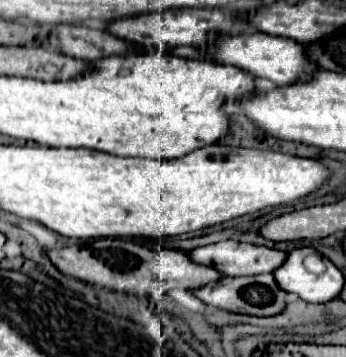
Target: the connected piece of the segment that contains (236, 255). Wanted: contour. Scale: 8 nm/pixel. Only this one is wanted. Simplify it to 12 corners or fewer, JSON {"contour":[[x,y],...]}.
{"contour":[[220,241],[190,251],[222,275],[274,273],[288,253]]}

